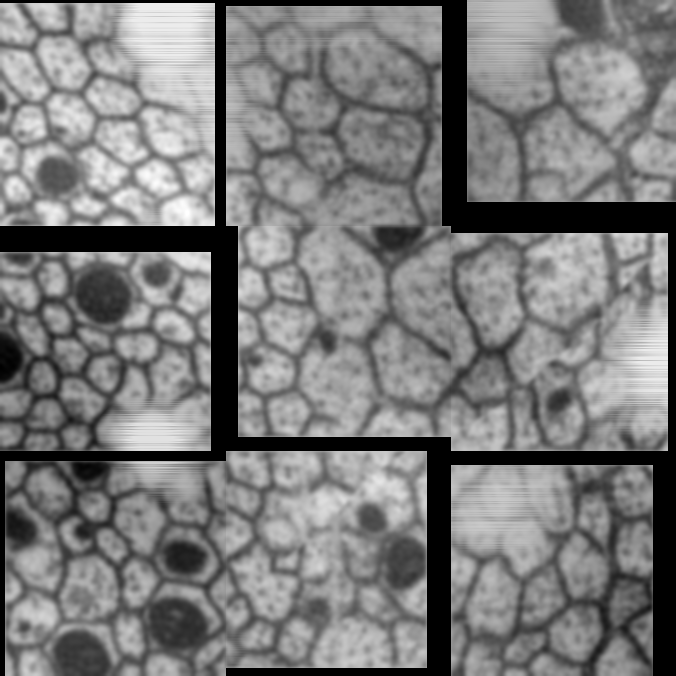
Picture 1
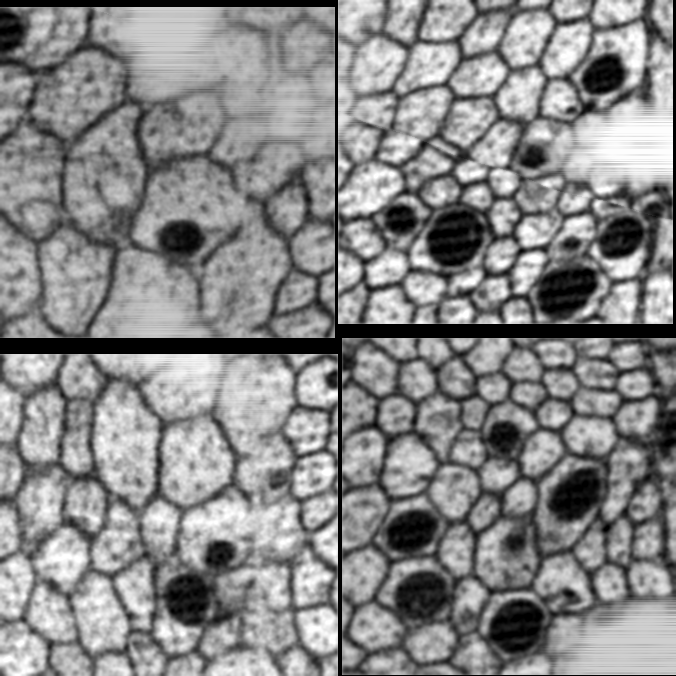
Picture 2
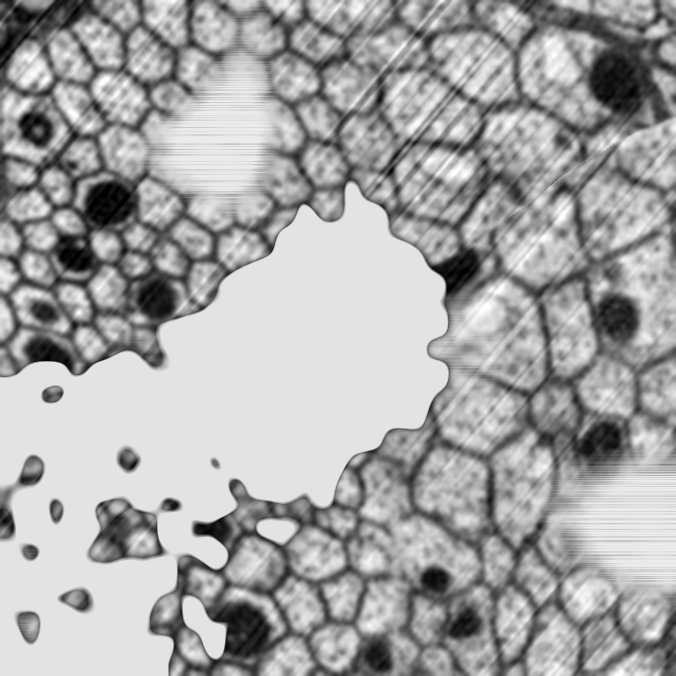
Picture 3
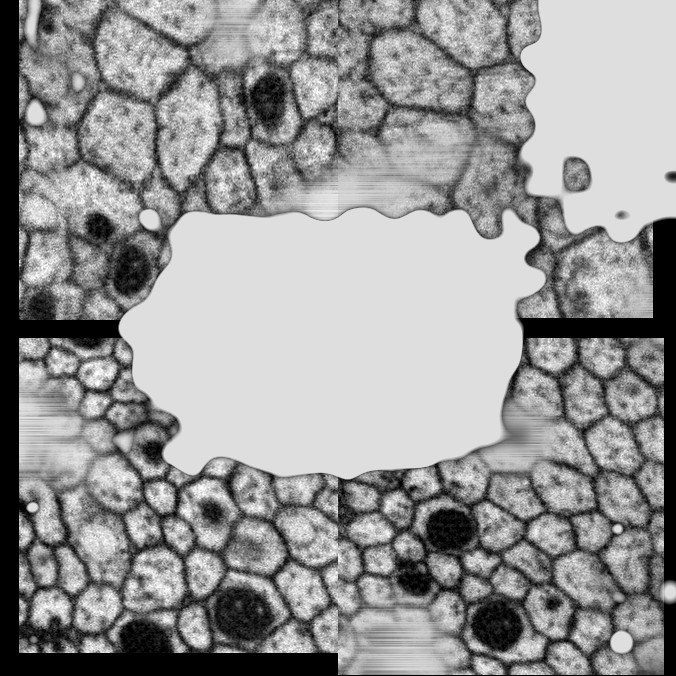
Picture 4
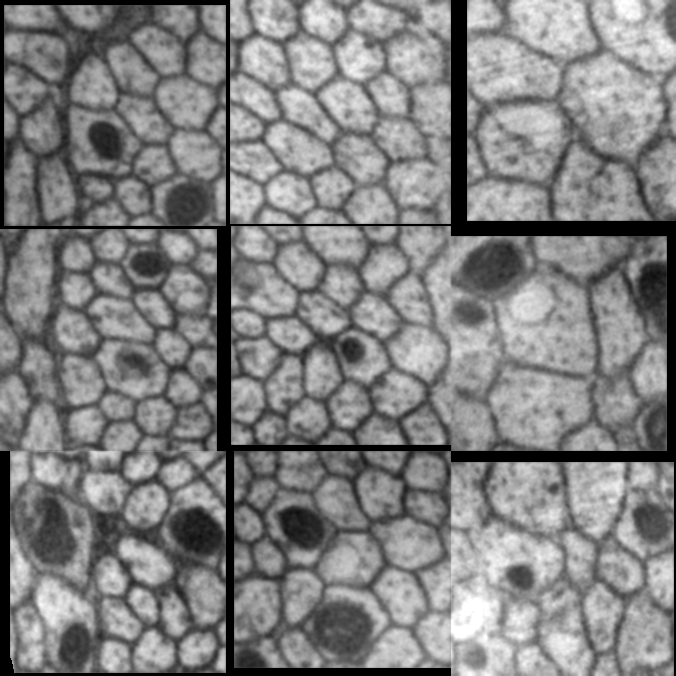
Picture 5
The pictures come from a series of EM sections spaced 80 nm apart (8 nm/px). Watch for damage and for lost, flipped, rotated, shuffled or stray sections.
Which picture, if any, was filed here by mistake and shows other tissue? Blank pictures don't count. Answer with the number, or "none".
none

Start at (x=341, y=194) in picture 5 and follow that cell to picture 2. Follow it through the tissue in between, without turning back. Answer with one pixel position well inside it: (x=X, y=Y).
(x=361, y=142)

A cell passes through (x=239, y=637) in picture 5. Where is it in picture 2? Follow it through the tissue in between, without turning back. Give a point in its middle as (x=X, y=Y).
(x=507, y=558)

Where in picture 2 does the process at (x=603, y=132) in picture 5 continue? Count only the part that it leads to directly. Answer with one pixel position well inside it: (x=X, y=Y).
(x=67, y=99)

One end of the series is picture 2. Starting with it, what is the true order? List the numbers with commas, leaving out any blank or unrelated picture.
2, 1, 4, 3, 5

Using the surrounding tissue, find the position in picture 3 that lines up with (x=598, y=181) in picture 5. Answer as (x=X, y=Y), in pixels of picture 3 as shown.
(x=539, y=213)

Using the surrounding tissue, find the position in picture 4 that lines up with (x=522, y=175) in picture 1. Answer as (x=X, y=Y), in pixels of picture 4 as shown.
(x=537, y=203)

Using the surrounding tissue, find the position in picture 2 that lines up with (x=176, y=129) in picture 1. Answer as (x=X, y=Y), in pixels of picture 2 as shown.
(x=414, y=112)

